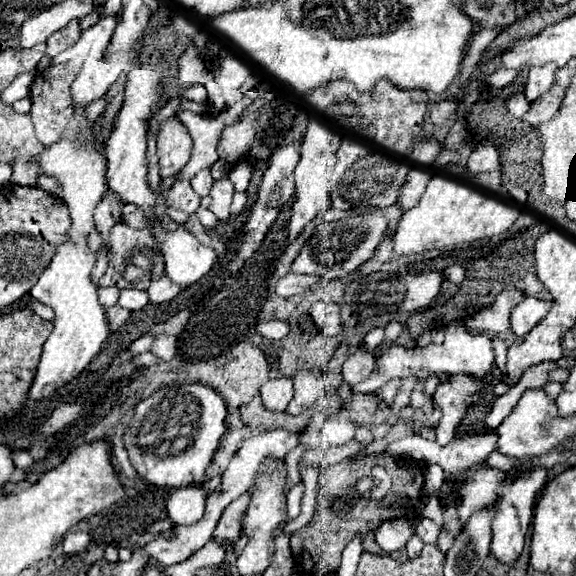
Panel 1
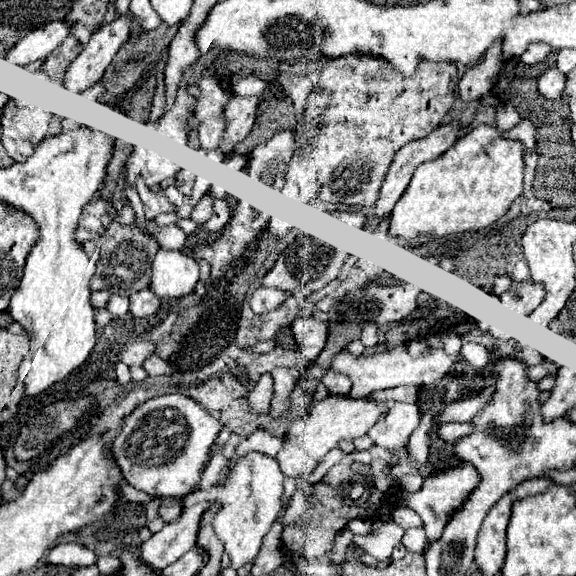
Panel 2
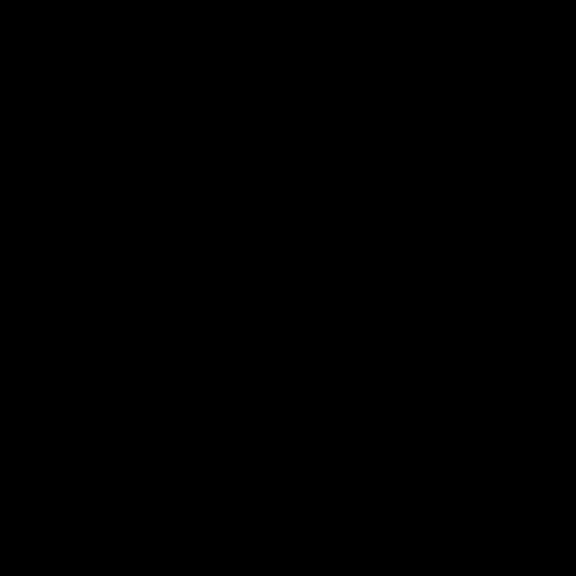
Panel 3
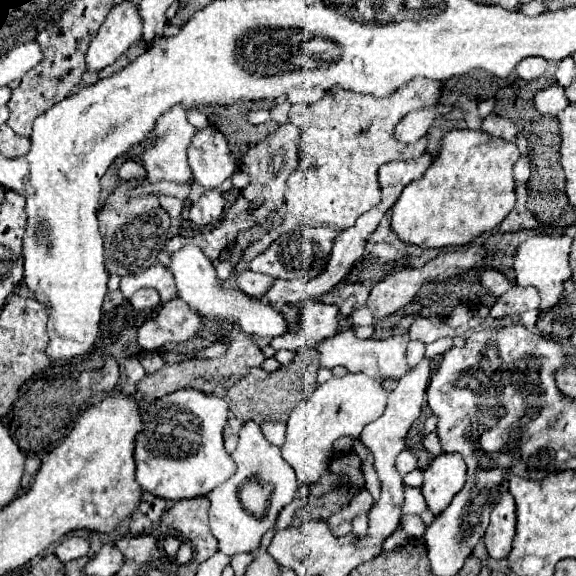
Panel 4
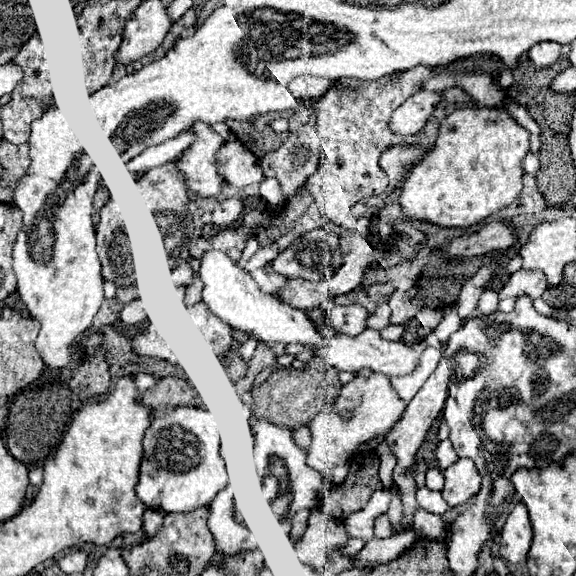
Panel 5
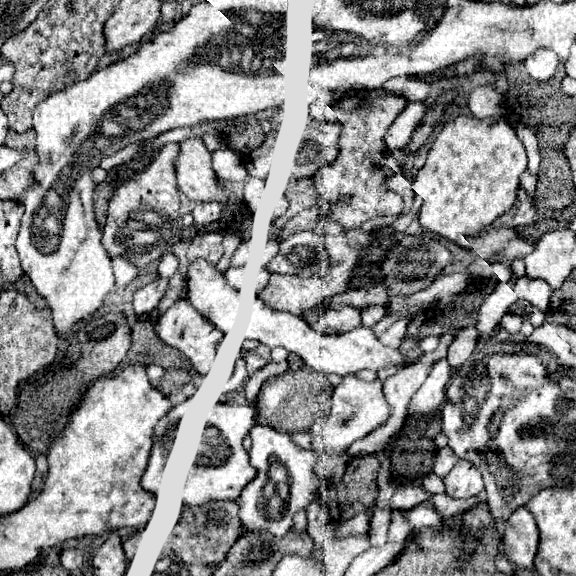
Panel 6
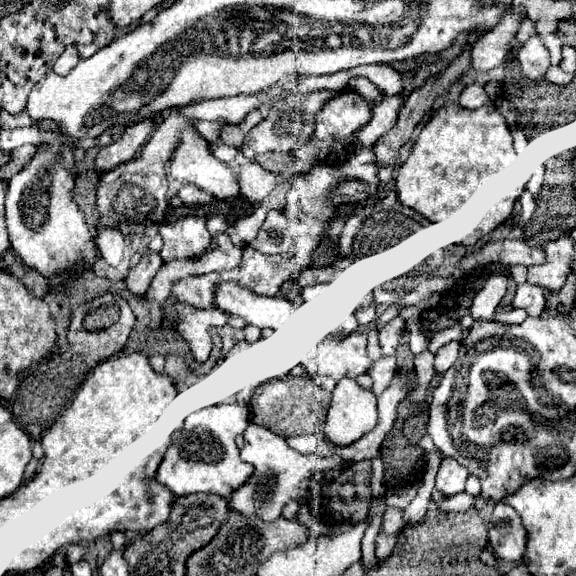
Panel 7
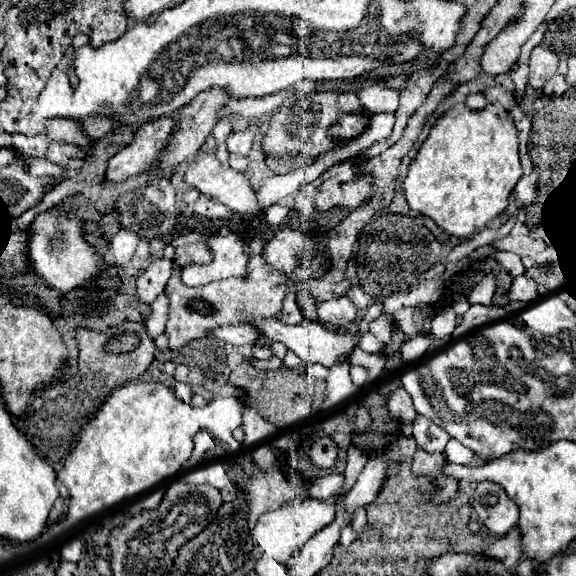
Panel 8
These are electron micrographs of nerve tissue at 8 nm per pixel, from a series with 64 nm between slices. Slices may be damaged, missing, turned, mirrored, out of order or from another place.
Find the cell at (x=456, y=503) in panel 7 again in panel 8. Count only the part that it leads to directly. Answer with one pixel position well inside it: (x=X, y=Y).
(x=555, y=488)

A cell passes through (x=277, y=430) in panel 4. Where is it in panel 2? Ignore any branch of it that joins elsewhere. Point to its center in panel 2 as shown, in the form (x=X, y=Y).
(x=261, y=442)

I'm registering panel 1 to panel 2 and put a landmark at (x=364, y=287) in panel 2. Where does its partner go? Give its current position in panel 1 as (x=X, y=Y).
(x=385, y=273)

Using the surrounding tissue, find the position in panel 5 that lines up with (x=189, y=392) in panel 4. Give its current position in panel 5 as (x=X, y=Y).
(x=182, y=407)

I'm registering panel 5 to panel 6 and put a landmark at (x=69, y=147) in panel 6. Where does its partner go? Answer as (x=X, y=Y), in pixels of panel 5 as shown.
(x=66, y=155)

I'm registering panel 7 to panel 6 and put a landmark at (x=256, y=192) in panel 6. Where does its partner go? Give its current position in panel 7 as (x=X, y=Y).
(x=247, y=175)

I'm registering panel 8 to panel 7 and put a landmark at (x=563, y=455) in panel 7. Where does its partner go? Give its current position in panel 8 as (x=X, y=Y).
(x=547, y=428)

